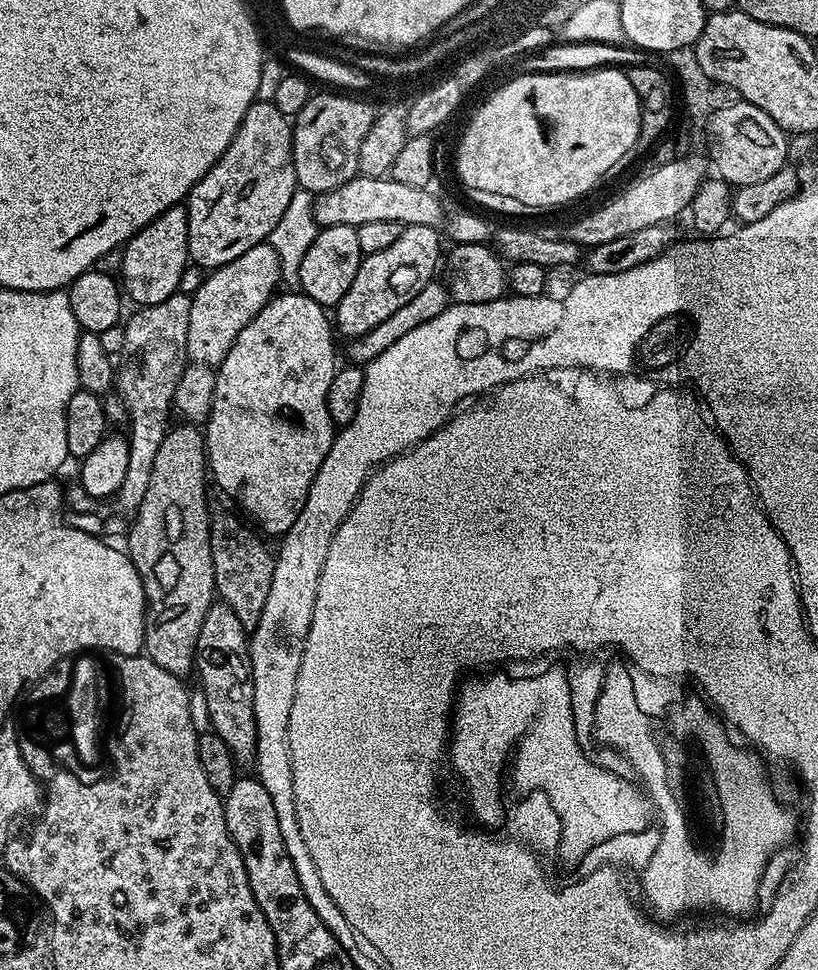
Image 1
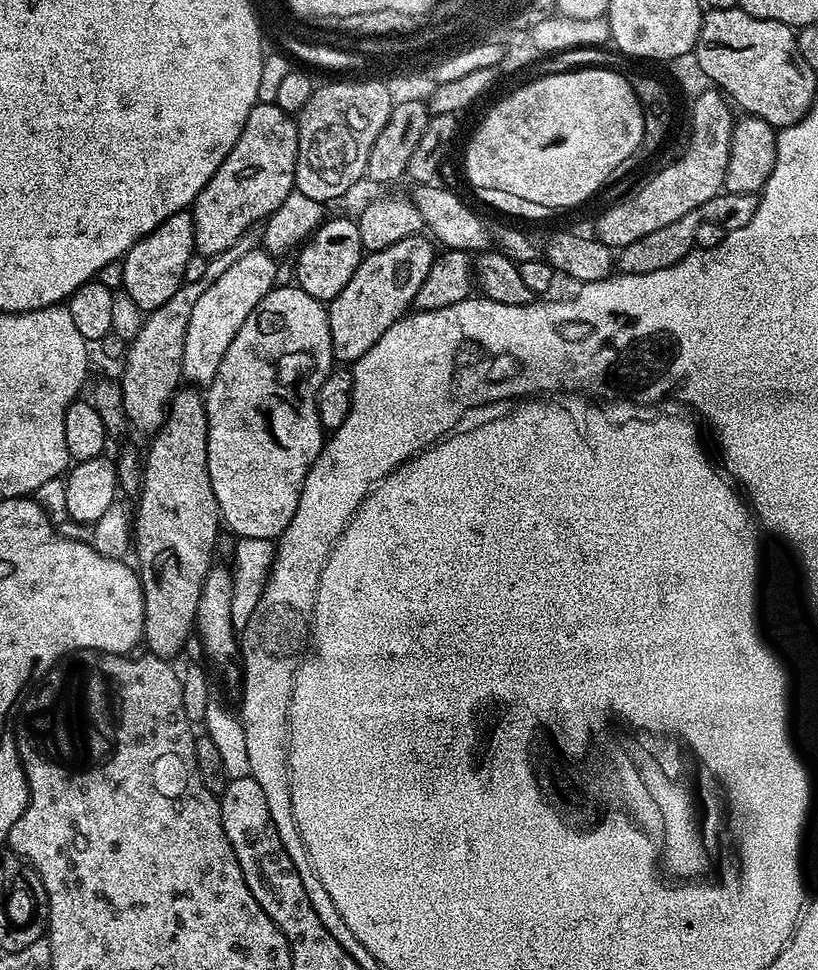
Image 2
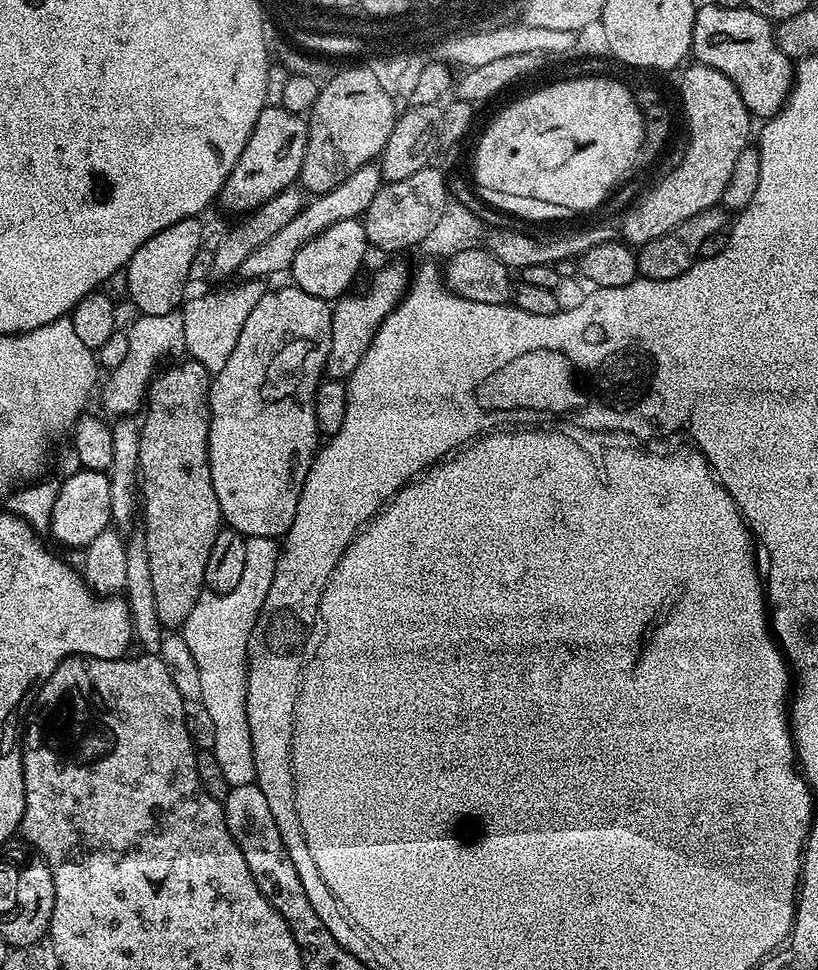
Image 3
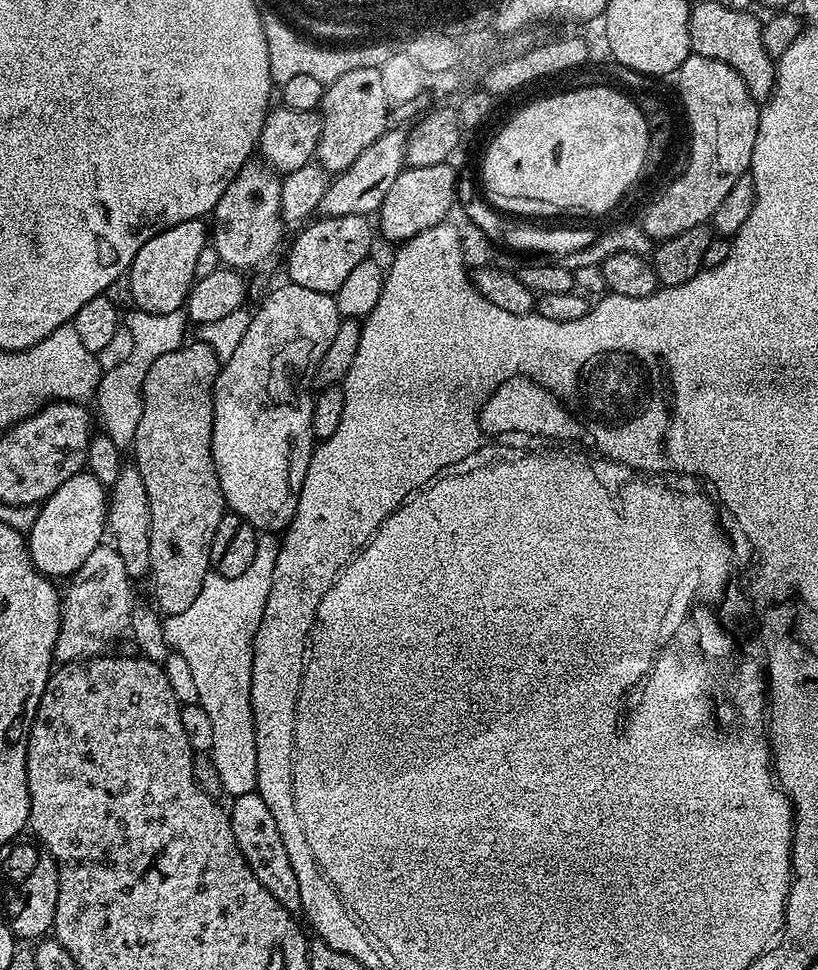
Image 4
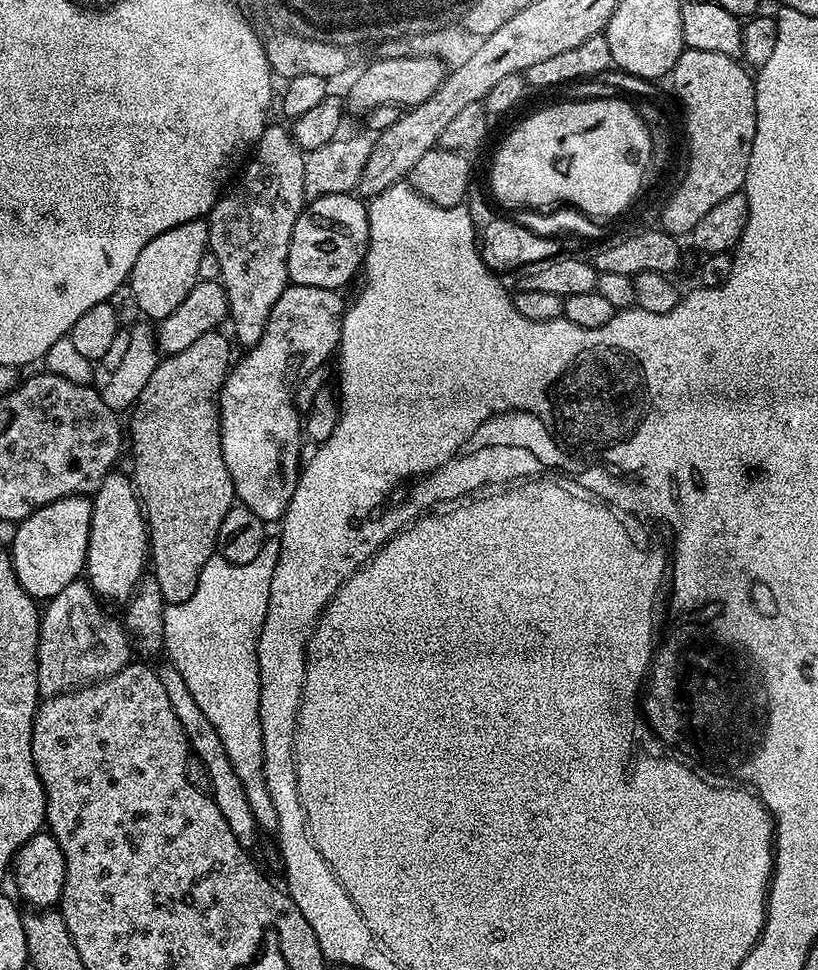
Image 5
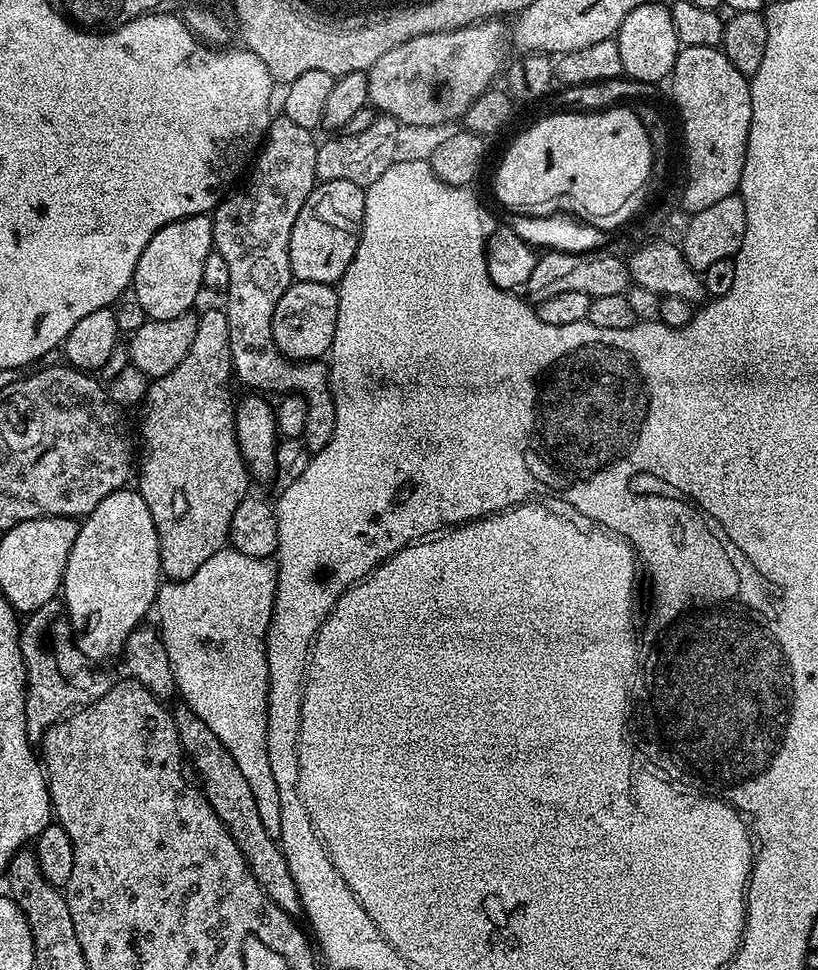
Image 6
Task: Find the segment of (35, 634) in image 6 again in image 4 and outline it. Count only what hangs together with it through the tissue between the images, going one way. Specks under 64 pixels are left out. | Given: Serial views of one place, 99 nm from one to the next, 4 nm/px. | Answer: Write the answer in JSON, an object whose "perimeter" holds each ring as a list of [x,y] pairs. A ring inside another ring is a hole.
{"perimeter":[[[112,546],[96,548],[90,558],[82,562],[80,569],[72,573],[67,584],[68,593],[63,593],[60,606],[58,638],[52,651],[60,664],[74,664],[78,660],[91,660],[101,655],[111,640],[129,631],[134,605],[133,577],[126,574],[126,562],[122,562]]]}

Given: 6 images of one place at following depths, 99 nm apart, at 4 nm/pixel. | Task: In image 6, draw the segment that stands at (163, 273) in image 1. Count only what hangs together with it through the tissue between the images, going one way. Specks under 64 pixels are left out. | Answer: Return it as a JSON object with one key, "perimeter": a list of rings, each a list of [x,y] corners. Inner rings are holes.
{"perimeter":[[[208,214],[170,222],[146,242],[146,250],[142,250],[138,258],[130,287],[138,294],[138,302],[142,302],[147,319],[178,318],[178,314],[193,307],[196,295],[204,288],[202,266],[206,266],[206,258],[213,250],[212,217]]]}

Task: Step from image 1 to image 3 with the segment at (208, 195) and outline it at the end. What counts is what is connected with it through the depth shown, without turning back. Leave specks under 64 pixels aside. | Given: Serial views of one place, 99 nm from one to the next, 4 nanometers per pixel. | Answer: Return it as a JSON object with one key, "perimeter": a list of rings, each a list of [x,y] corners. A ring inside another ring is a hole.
{"perimeter":[[[265,106],[262,114],[258,114],[258,122],[254,122],[254,130],[234,170],[230,170],[226,178],[218,197],[219,203],[224,203],[232,212],[248,214],[280,191],[295,185],[300,178],[307,137],[308,122],[301,113]]]}

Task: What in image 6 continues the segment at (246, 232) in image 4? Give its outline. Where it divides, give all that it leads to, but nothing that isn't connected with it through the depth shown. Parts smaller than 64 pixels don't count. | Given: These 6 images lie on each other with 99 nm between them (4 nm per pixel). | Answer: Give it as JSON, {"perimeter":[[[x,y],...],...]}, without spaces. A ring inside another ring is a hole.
{"perimeter":[[[282,114],[275,115],[269,121],[262,147],[251,165],[252,173],[251,168],[247,173],[248,181],[237,192],[229,191],[211,213],[212,243],[215,251],[226,258],[226,266],[230,266],[226,311],[234,376],[248,390],[264,390],[260,388],[268,388],[272,384],[273,353],[270,351],[270,333],[274,306],[278,306],[278,298],[282,298],[282,294],[294,280],[290,266],[290,230],[294,226],[294,218],[298,218],[298,210],[302,210],[306,198],[318,183],[315,172],[318,140],[313,136],[311,129],[300,126],[298,122],[293,122]]]}

